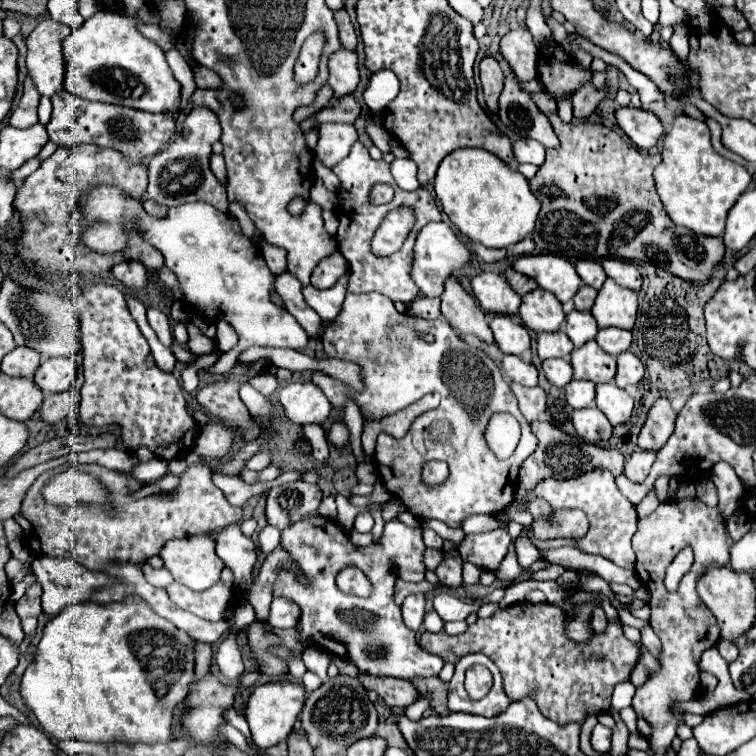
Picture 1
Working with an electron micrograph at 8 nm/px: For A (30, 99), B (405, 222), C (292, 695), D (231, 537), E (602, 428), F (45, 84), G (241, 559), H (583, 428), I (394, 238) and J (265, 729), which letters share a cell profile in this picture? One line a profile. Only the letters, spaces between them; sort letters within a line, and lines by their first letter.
A
B I
C J
D G
E H
F

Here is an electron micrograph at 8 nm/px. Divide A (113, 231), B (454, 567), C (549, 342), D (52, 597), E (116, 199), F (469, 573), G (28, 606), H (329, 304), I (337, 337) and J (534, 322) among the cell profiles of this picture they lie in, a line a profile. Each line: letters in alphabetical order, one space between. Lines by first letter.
A E
B
C
D
F
G
H
I
J

